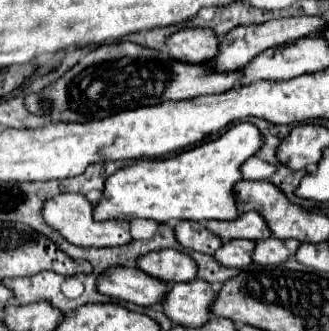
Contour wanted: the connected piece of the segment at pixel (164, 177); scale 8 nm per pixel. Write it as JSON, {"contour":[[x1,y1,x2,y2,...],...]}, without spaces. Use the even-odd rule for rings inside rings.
{"contour":[[241,122,229,128,225,134,219,138,199,144,195,148,189,148,173,158,167,160,137,160,131,166,119,168,115,174,111,174,105,180,103,196,93,208,93,218,95,220,133,220,133,218,145,218,145,220,155,220,159,224,165,224,167,220,222,220,231,221,237,214,235,206,235,196,233,196,233,186,235,182,241,180,241,164,251,158,257,150,261,148,261,134,259,130,249,124]]}

